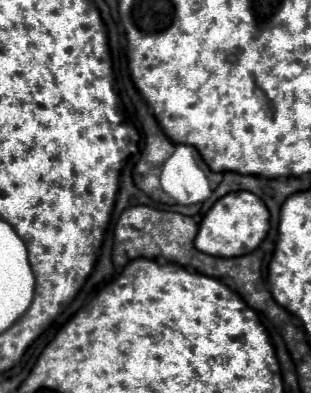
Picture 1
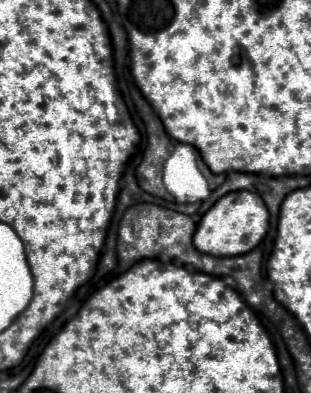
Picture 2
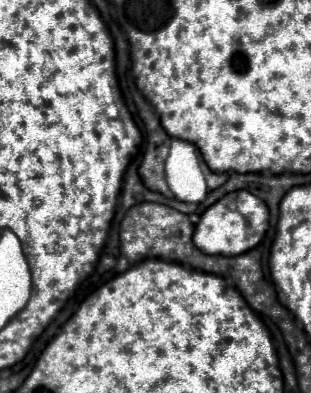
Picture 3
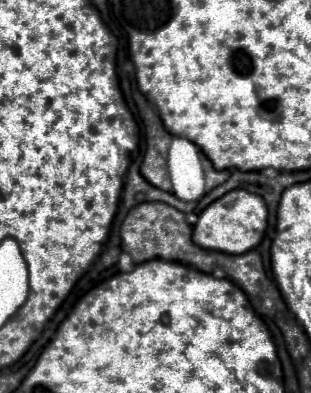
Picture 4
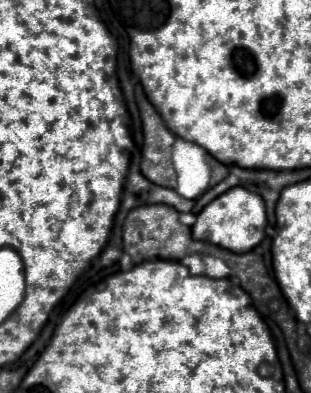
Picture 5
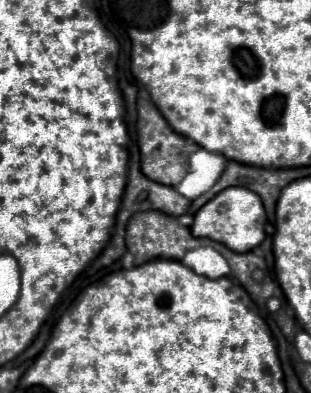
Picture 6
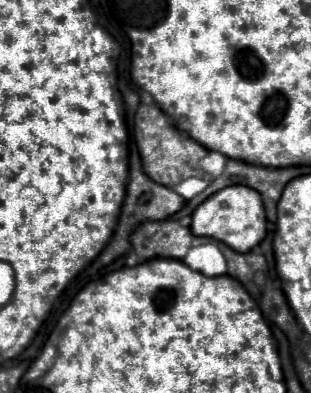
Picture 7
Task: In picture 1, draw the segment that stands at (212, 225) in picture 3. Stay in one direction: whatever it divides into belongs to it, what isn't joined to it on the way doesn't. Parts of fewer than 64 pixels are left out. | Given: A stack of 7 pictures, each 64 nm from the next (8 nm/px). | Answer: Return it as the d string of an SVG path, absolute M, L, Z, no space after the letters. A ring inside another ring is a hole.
M246 190L230 192L224 198L220 198L204 216L194 244L200 252L210 254L210 256L232 258L232 256L250 254L268 234L268 228L270 228L268 220L270 220L268 208L256 194L246 192Z

